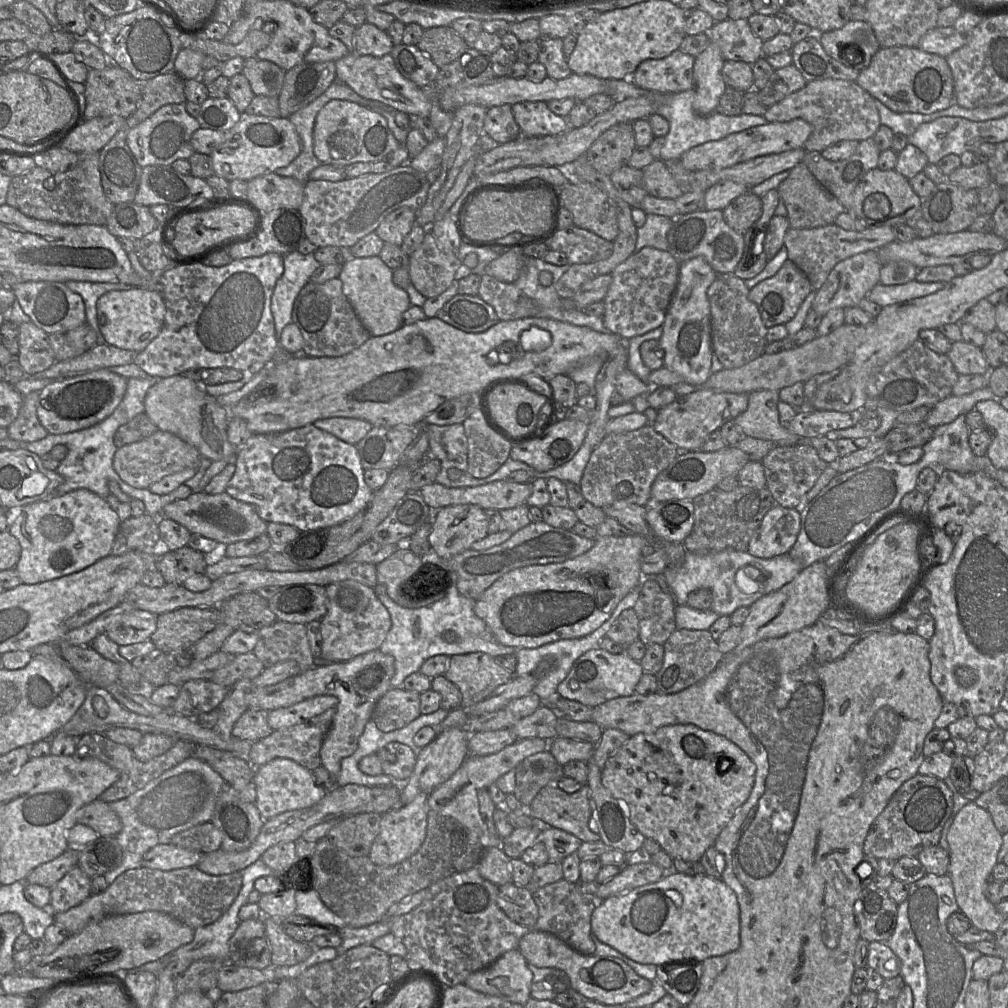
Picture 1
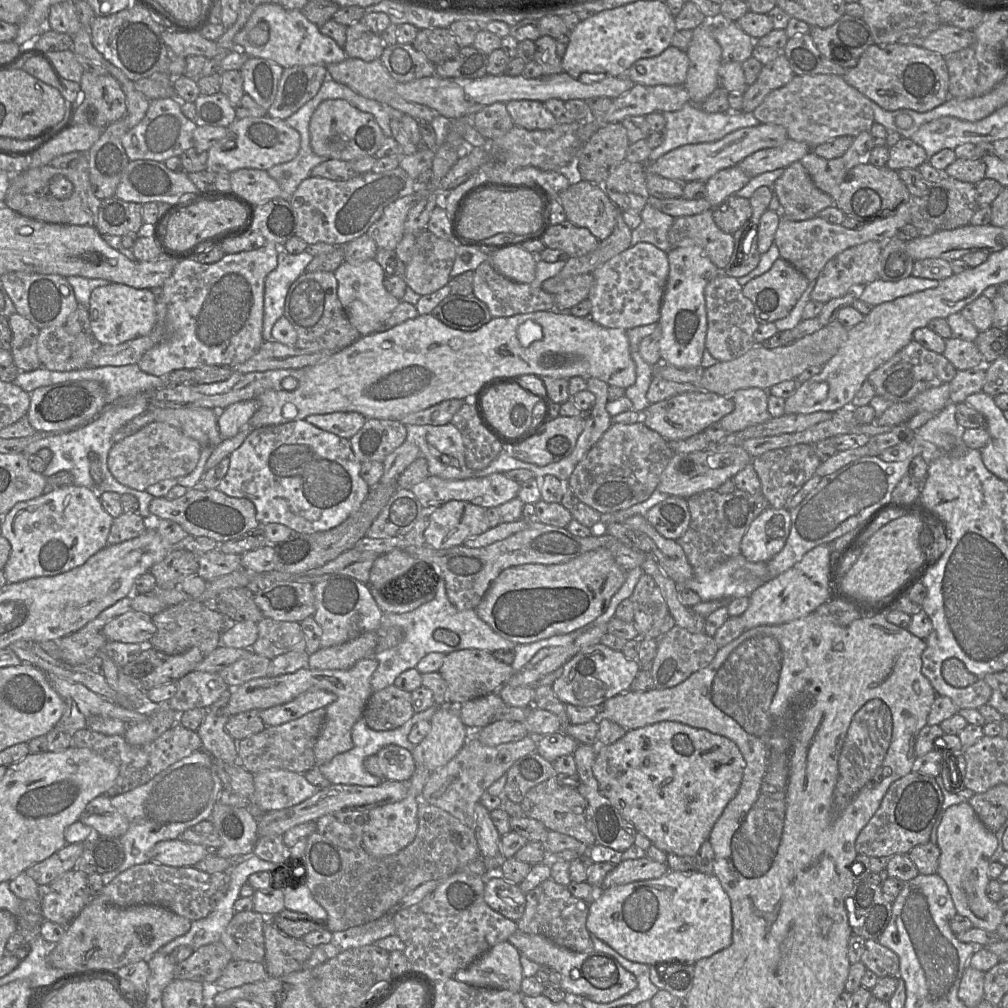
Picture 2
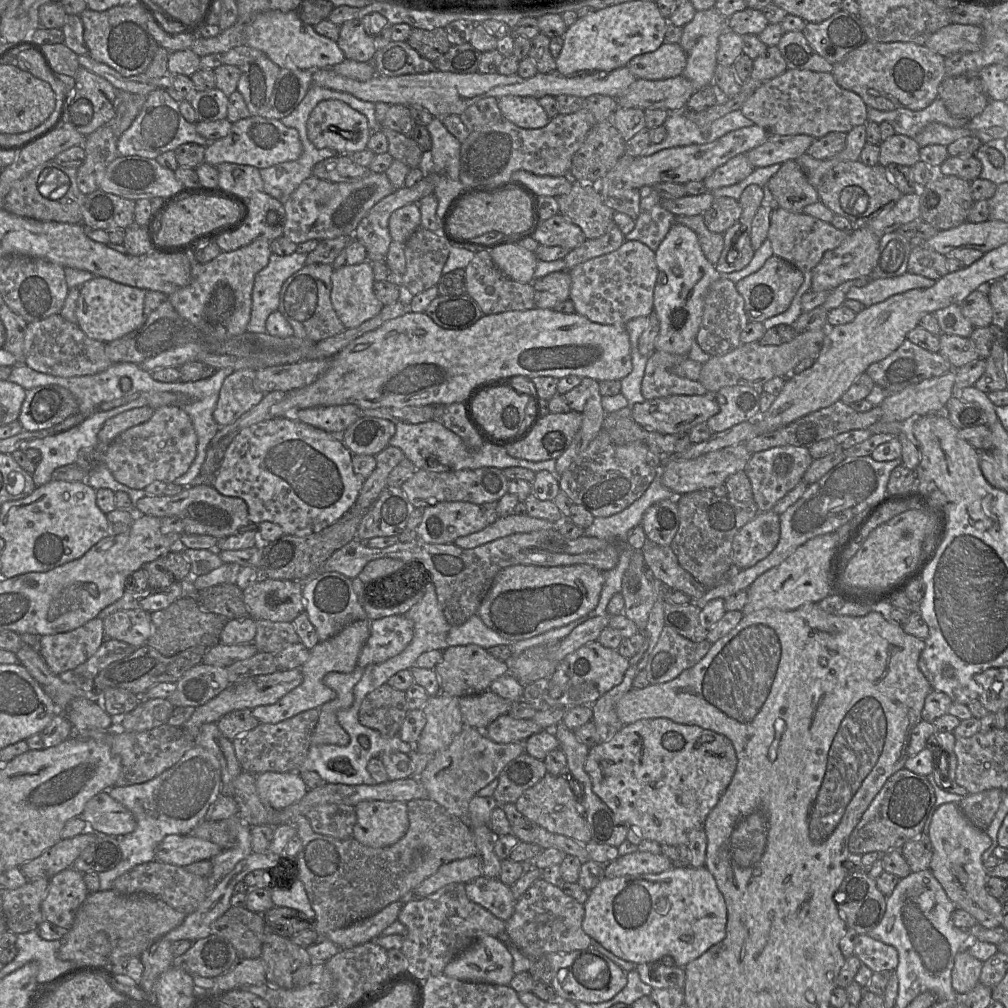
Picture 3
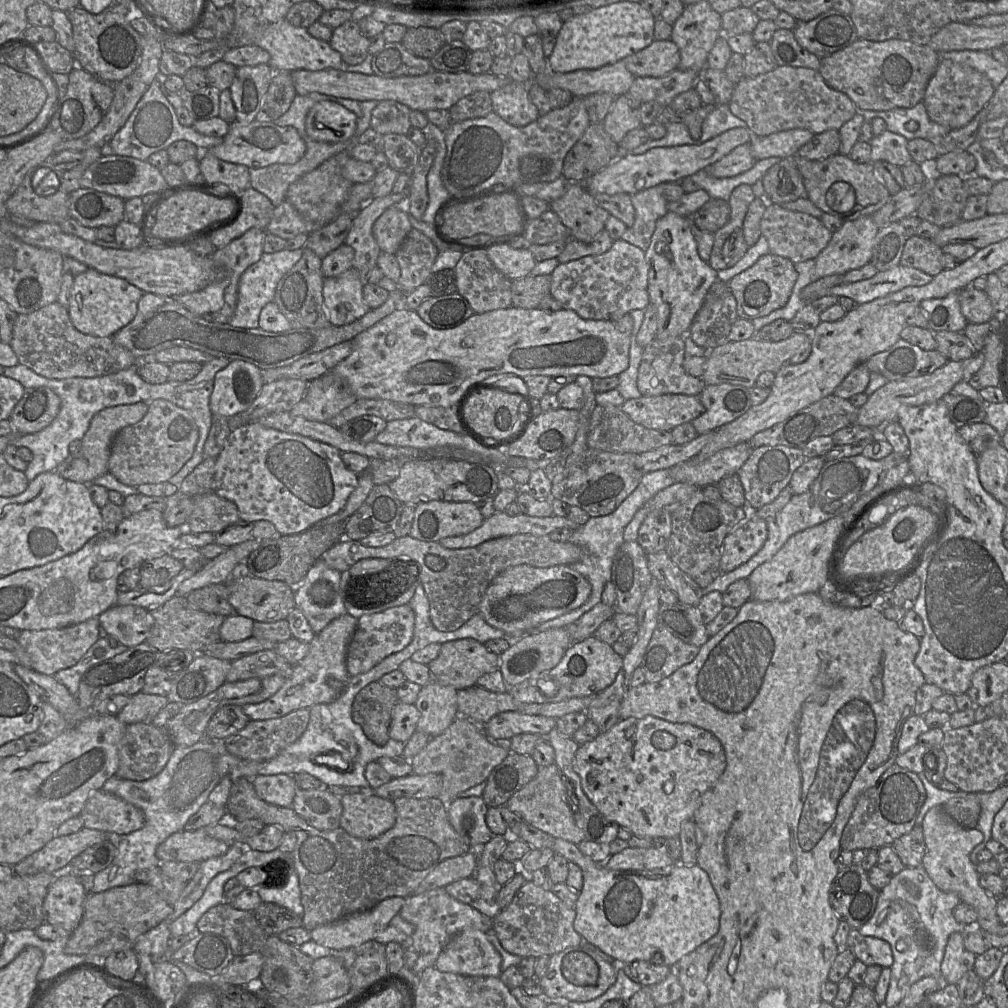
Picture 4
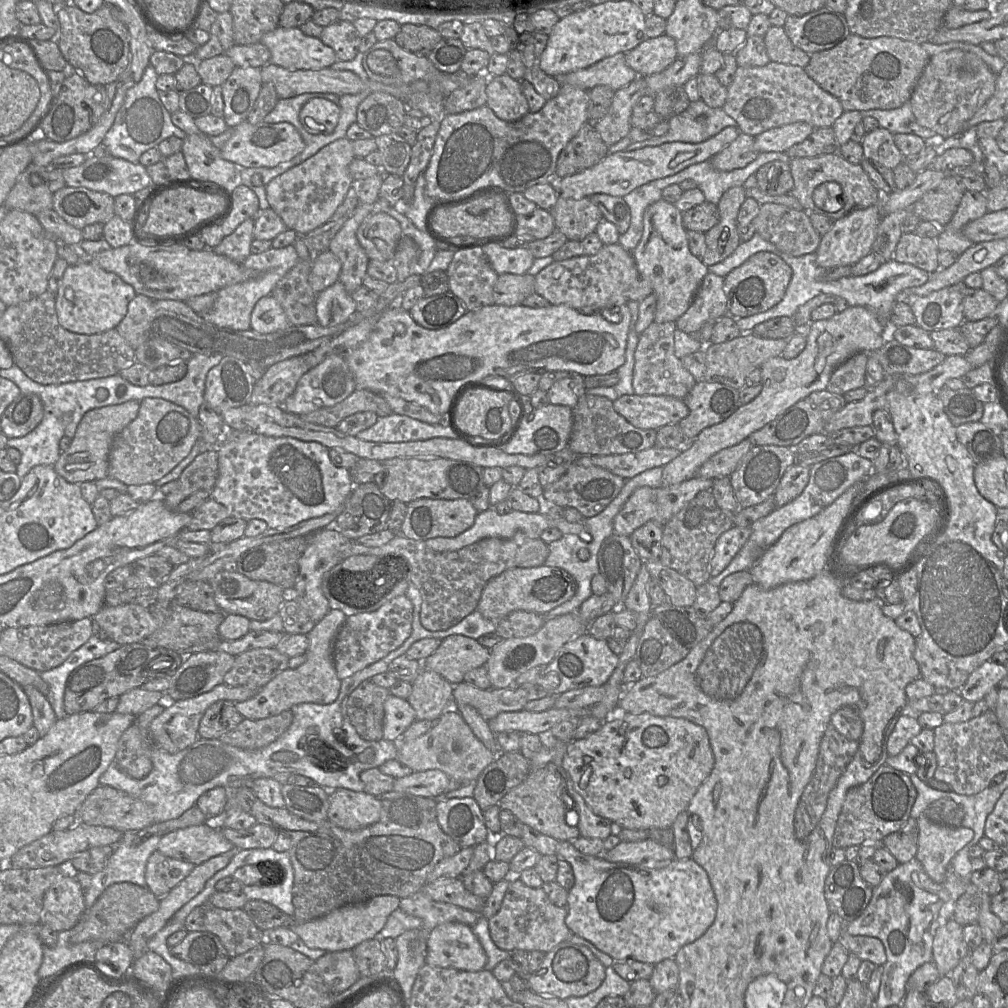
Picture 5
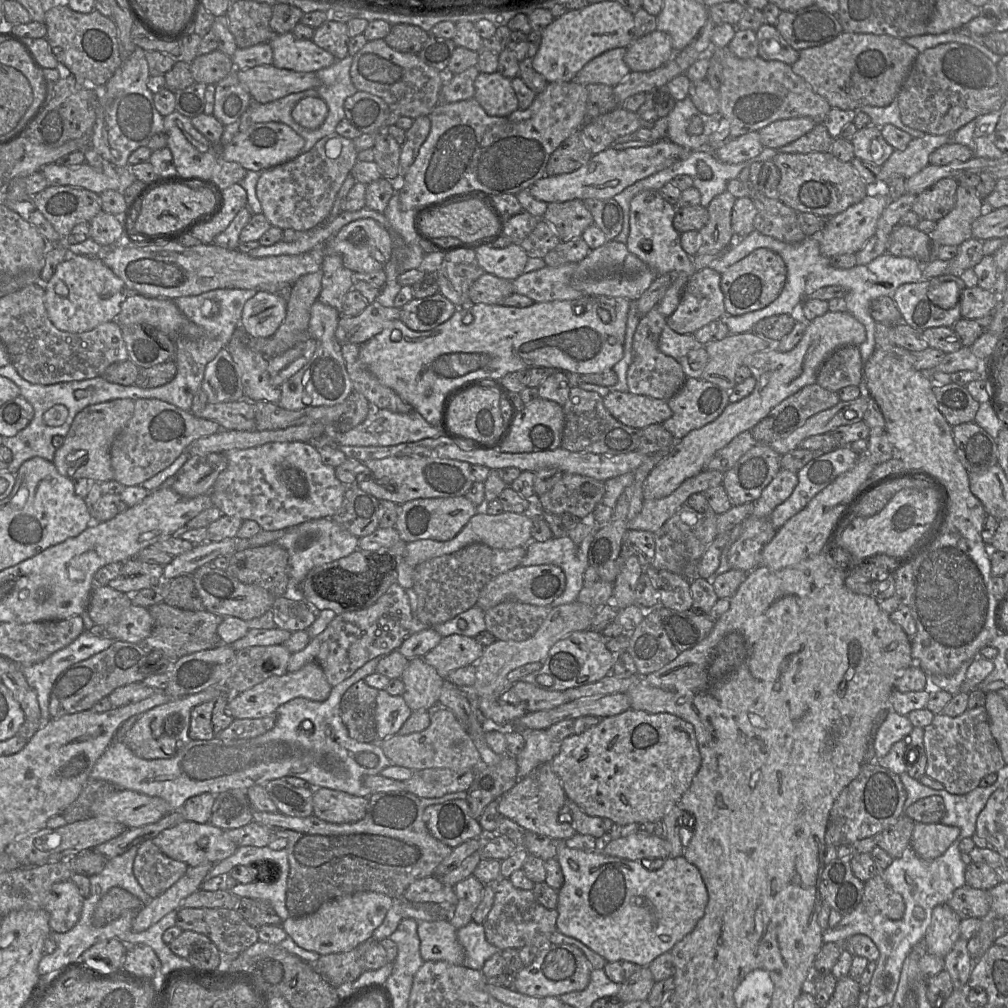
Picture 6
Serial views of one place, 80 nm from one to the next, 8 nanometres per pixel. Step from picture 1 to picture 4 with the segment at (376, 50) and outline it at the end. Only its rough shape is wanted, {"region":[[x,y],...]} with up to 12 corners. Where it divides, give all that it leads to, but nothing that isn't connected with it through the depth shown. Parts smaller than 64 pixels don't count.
{"region":[[352,20],[333,29],[329,44],[347,66],[369,56],[369,39]]}

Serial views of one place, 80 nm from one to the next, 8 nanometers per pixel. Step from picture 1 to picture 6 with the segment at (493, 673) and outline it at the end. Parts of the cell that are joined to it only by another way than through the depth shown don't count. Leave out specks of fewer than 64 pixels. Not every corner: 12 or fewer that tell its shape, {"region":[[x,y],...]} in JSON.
{"region":[[442,637],[424,661],[443,678],[474,665],[484,646],[474,638]]}

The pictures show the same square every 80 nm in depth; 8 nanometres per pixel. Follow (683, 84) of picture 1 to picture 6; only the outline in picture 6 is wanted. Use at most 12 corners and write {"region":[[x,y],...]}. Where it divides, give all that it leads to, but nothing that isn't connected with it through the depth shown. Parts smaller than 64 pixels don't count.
{"region":[[656,29],[626,48],[632,72],[650,72],[674,54]]}

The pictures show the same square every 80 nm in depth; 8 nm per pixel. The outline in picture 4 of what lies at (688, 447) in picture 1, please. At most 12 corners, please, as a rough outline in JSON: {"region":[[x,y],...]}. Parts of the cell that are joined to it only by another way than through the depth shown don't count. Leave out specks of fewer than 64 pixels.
{"region":[[663,394],[625,400],[635,423],[671,431],[705,408],[697,396]]}

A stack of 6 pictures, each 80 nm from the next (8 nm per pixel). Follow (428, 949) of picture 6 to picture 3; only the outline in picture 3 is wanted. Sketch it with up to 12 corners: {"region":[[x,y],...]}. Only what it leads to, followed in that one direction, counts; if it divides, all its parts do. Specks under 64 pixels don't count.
{"region":[[497,937],[476,940],[446,976],[507,986],[513,957]]}

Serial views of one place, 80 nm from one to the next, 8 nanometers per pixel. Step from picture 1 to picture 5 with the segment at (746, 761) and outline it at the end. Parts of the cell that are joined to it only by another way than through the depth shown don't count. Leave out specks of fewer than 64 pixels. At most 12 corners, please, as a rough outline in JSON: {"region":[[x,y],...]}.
{"region":[[619,712],[562,769],[598,816],[670,829],[714,767],[706,730]]}

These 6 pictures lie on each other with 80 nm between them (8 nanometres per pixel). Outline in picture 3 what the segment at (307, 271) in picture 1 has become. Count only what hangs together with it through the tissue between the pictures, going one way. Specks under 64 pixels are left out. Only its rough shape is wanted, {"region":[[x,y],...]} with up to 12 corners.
{"region":[[301,252],[271,254],[255,277],[248,332],[267,333],[284,282],[306,265]]}

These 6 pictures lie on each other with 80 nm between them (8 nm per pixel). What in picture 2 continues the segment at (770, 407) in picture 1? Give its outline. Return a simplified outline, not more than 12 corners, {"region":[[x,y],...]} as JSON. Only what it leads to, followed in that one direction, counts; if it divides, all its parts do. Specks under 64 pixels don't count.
{"region":[[739,389],[719,423],[728,433],[768,422],[769,392]]}

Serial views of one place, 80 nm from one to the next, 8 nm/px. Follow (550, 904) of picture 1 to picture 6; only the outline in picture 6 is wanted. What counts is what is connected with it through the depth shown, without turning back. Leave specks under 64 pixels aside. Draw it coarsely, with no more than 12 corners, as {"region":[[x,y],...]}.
{"region":[[509,879],[482,925],[500,950],[552,944],[557,910]]}

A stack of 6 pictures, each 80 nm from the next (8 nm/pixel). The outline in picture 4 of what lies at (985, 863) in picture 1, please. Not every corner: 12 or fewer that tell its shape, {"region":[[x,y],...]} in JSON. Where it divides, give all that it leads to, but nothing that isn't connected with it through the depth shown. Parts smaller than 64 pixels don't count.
{"region":[[942,805],[925,814],[922,866],[972,906],[982,931],[1001,925],[998,898],[970,857],[983,842]]}

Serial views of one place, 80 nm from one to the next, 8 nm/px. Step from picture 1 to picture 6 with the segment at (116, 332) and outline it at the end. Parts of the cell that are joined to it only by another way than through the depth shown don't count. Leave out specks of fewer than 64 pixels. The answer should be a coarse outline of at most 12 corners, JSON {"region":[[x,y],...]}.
{"region":[[71,255],[45,285],[61,331],[114,321],[130,295],[99,256]]}

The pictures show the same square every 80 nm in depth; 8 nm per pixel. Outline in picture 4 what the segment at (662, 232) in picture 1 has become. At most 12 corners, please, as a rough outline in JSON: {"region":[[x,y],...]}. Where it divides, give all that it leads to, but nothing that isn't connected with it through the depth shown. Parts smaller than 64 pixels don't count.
{"region":[[663,183],[631,196],[635,220],[622,240],[644,251],[668,212]]}

